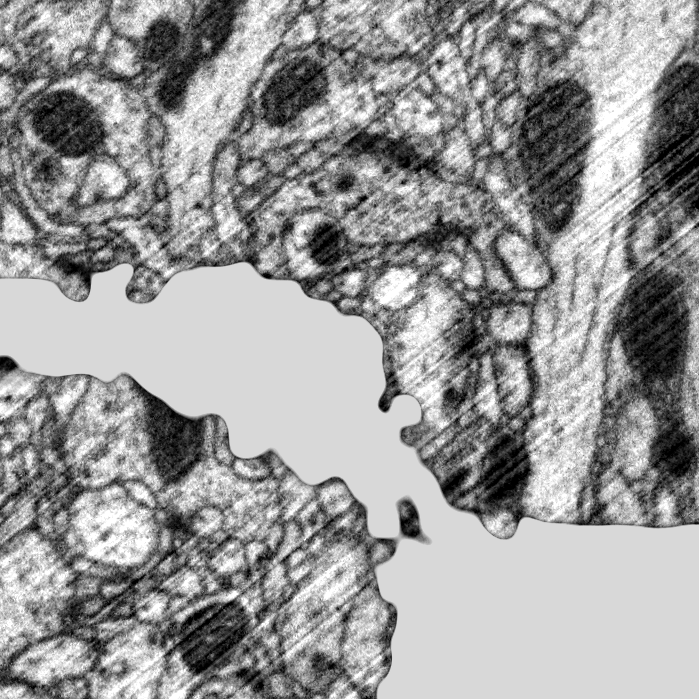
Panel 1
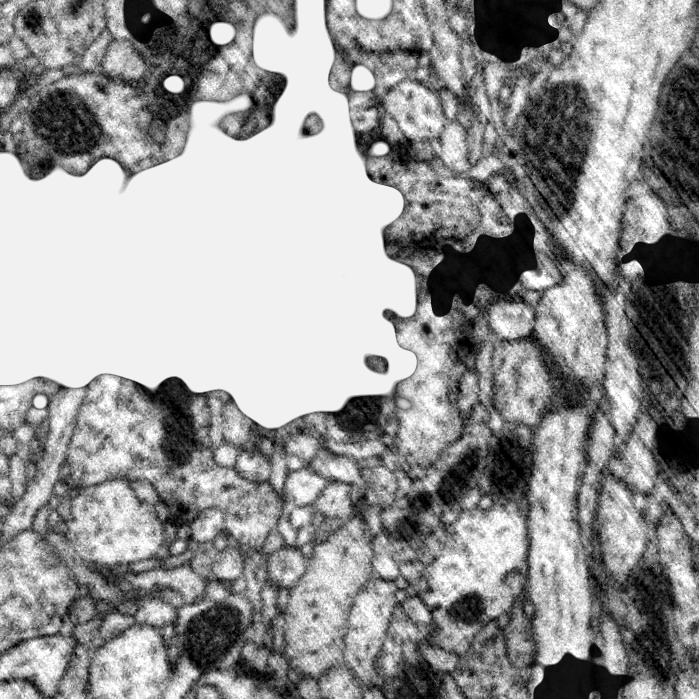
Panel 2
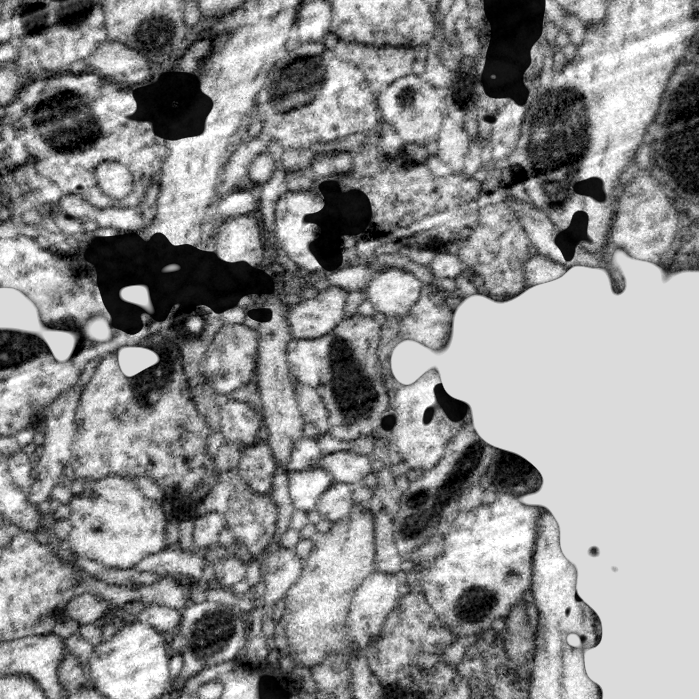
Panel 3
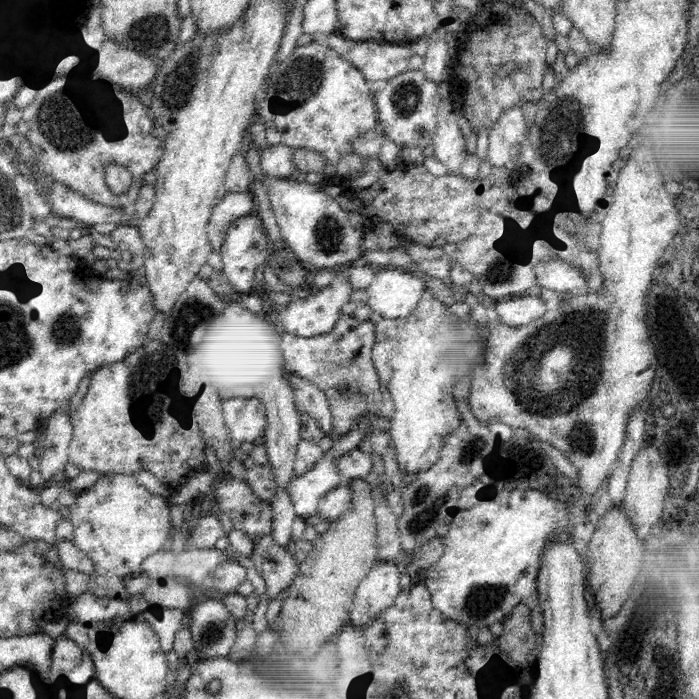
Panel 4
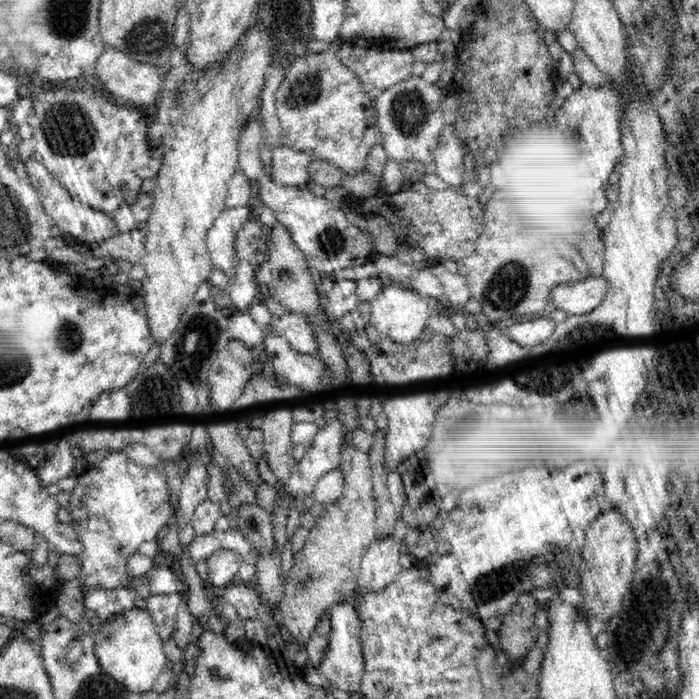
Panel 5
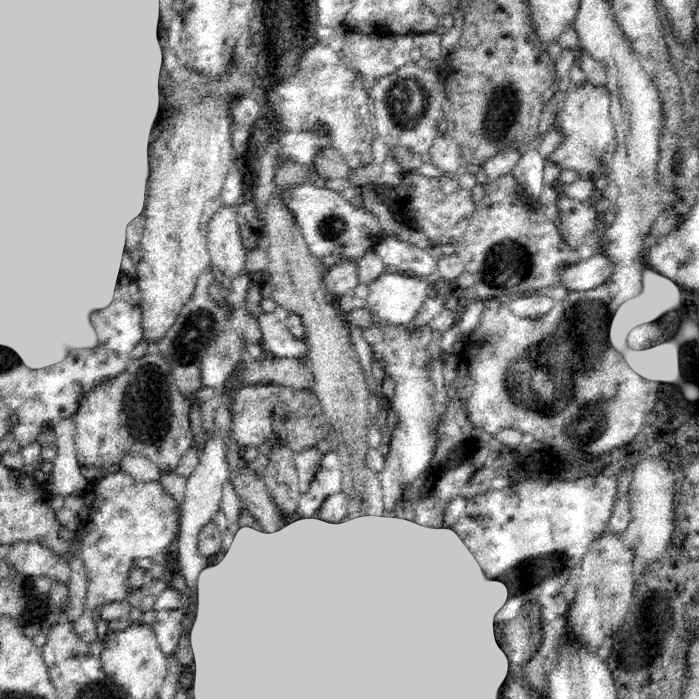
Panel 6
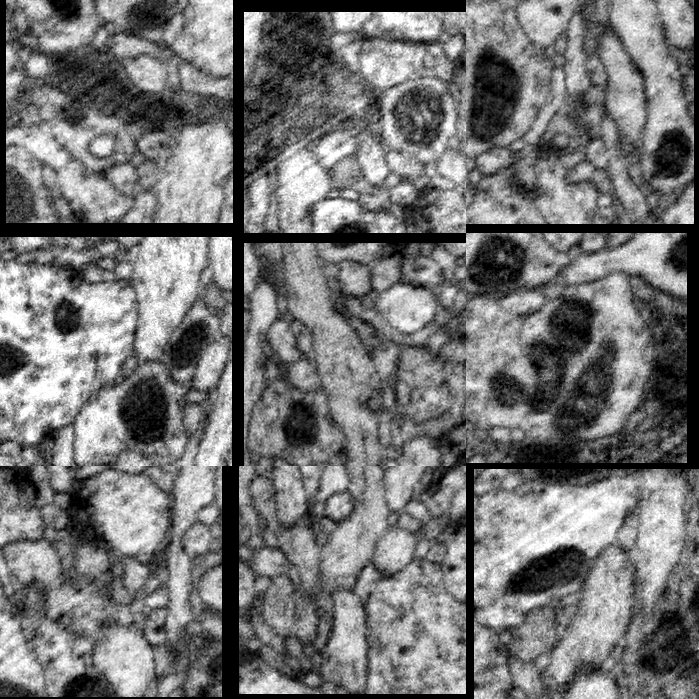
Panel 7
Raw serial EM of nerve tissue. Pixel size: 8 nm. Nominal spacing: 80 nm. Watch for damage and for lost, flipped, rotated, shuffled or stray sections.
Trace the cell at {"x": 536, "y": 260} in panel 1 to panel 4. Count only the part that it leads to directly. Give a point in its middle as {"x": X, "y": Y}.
{"x": 553, "y": 275}

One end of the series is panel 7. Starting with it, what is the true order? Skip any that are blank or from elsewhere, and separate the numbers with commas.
7, 6, 5, 4, 3, 2, 1

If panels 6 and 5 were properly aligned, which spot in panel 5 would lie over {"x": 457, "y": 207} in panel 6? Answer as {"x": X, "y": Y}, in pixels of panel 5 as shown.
{"x": 460, "y": 223}

